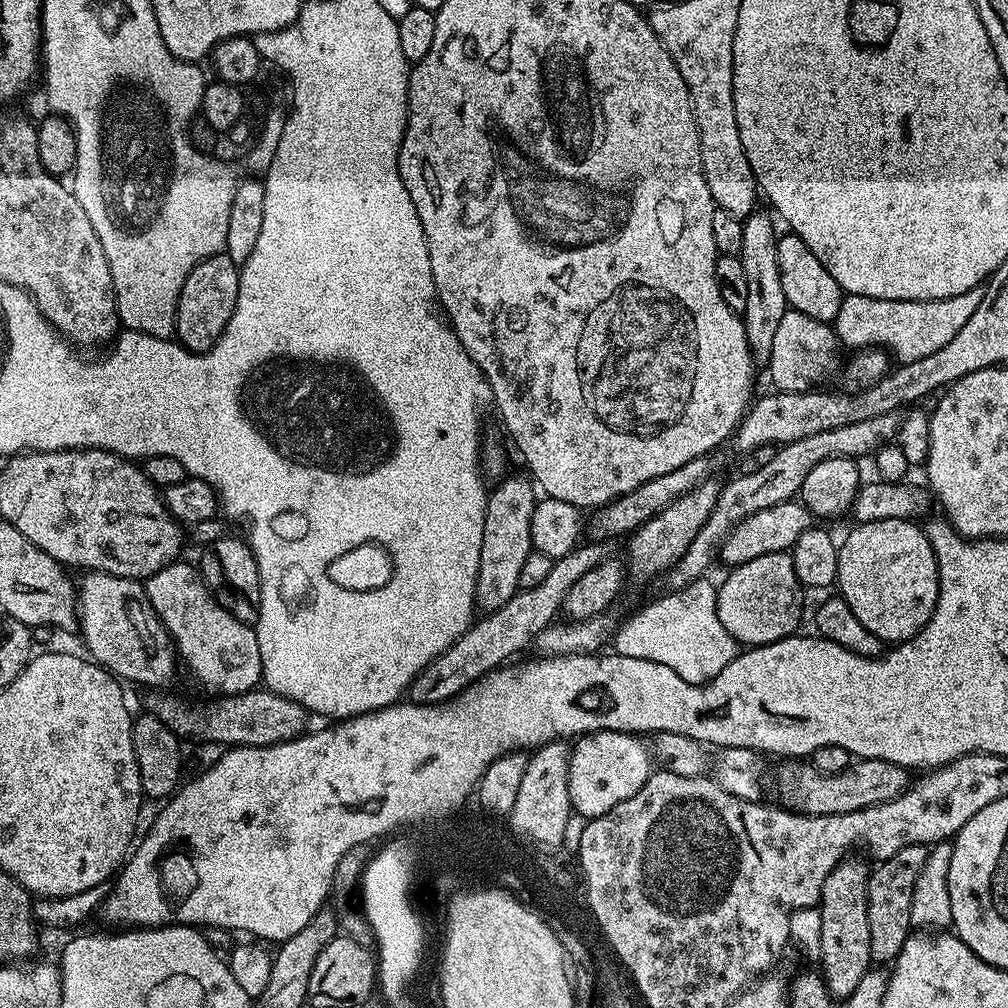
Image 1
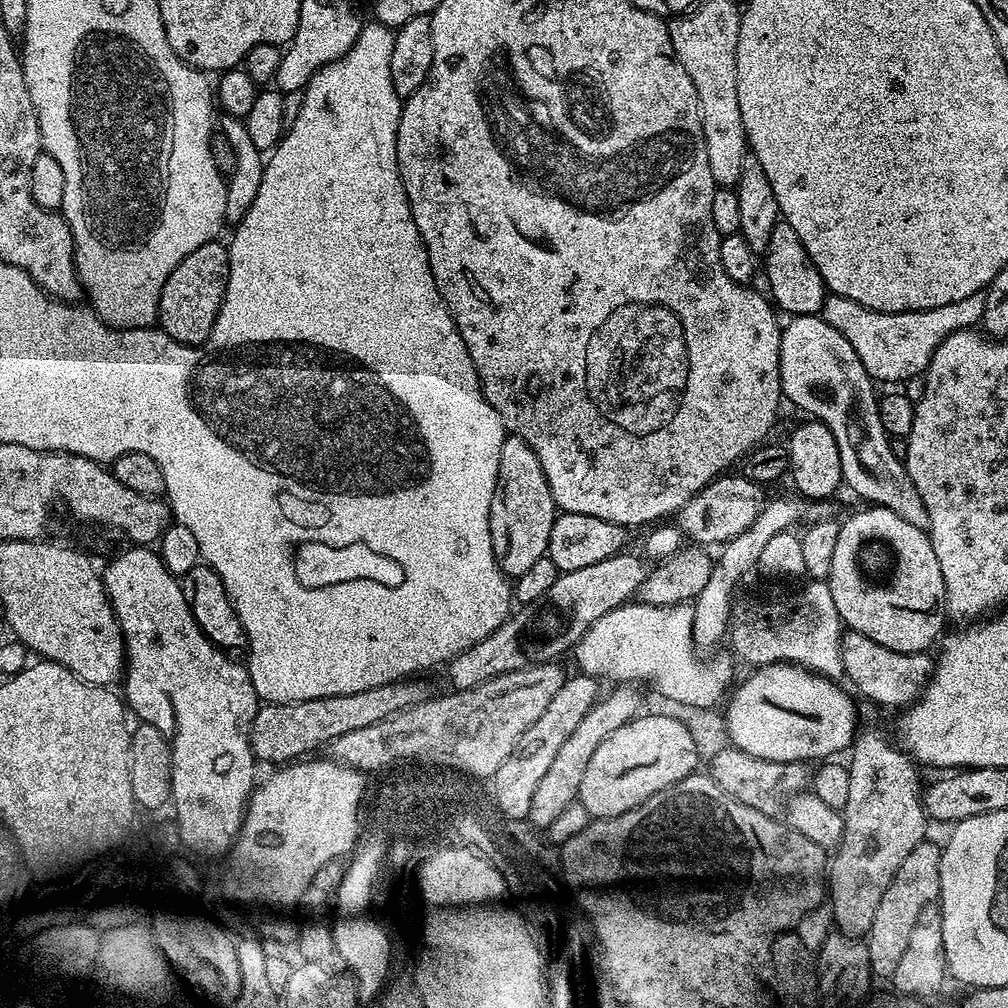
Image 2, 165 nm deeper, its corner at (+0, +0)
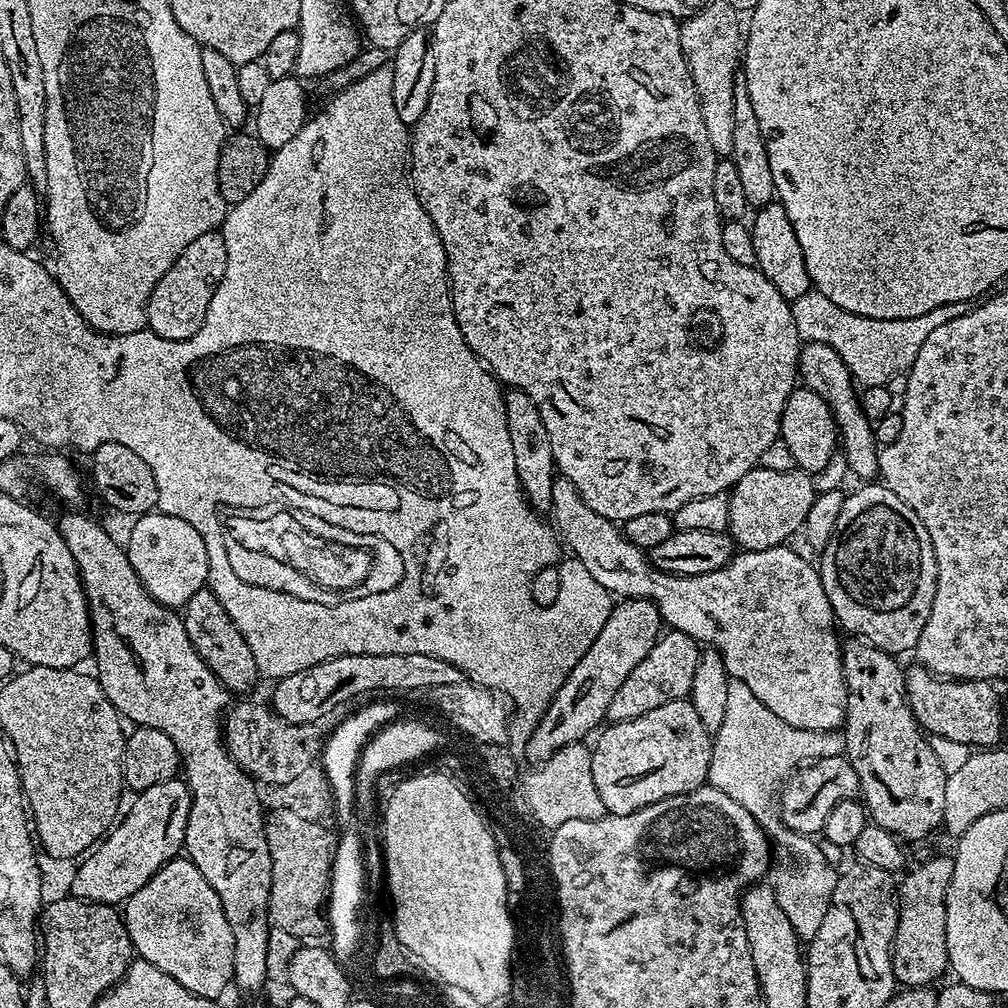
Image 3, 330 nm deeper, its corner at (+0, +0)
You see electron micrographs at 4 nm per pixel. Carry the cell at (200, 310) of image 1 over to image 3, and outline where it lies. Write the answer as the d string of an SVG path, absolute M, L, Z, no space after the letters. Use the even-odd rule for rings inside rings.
M223 231L198 234L198 238L194 238L194 242L190 242L182 254L178 254L178 262L174 262L174 266L170 266L170 270L158 278L146 306L147 331L158 334L158 338L163 340L194 338L194 334L202 330L202 322L206 322L206 310L210 310L210 298L214 298L214 290L218 290L222 274L226 274Z

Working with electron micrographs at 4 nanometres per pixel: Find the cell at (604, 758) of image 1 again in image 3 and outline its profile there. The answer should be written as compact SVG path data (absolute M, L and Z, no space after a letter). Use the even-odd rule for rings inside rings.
M688 698L666 702L666 706L658 706L658 710L650 710L633 720L617 720L607 726L609 728L597 738L596 745L590 748L594 786L605 813L625 816L659 800L684 796L696 788L705 787L713 737L702 726Z

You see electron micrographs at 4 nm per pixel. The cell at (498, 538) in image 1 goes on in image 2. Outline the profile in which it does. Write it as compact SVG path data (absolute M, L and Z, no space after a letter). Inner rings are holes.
M507 435L499 454L499 478L492 492L490 510L492 549L505 575L521 576L538 558L547 555L557 515L558 509L537 454L521 436Z

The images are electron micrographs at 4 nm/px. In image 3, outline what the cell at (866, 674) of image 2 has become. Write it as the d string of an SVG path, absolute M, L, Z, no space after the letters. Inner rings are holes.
M912 666L907 669L904 678L904 695L908 697L908 705L914 714L916 723L929 737L941 736L952 744L973 744L973 749L989 749L999 745L1000 731L1003 730L1004 718L1000 714L1000 696L996 693L997 685L987 680L950 680L927 672L925 668Z

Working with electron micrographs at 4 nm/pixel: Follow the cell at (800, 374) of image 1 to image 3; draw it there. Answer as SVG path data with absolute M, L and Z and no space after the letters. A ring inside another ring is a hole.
M805 343L800 350L798 376L803 387L814 390L828 403L849 473L853 477L861 476L861 481L871 481L878 472L878 445L872 433L873 421L868 420L862 410L857 385L846 364L834 354L834 350L830 350L830 346Z

